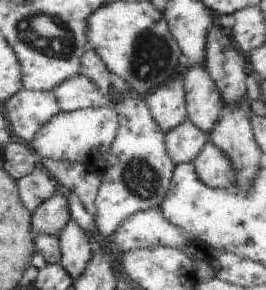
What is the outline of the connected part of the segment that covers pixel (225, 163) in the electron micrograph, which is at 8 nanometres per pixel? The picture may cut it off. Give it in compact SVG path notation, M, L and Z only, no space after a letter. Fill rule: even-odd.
M207 141L192 164L198 179L208 187L224 189L233 185L235 174L232 166L227 155L214 143Z

